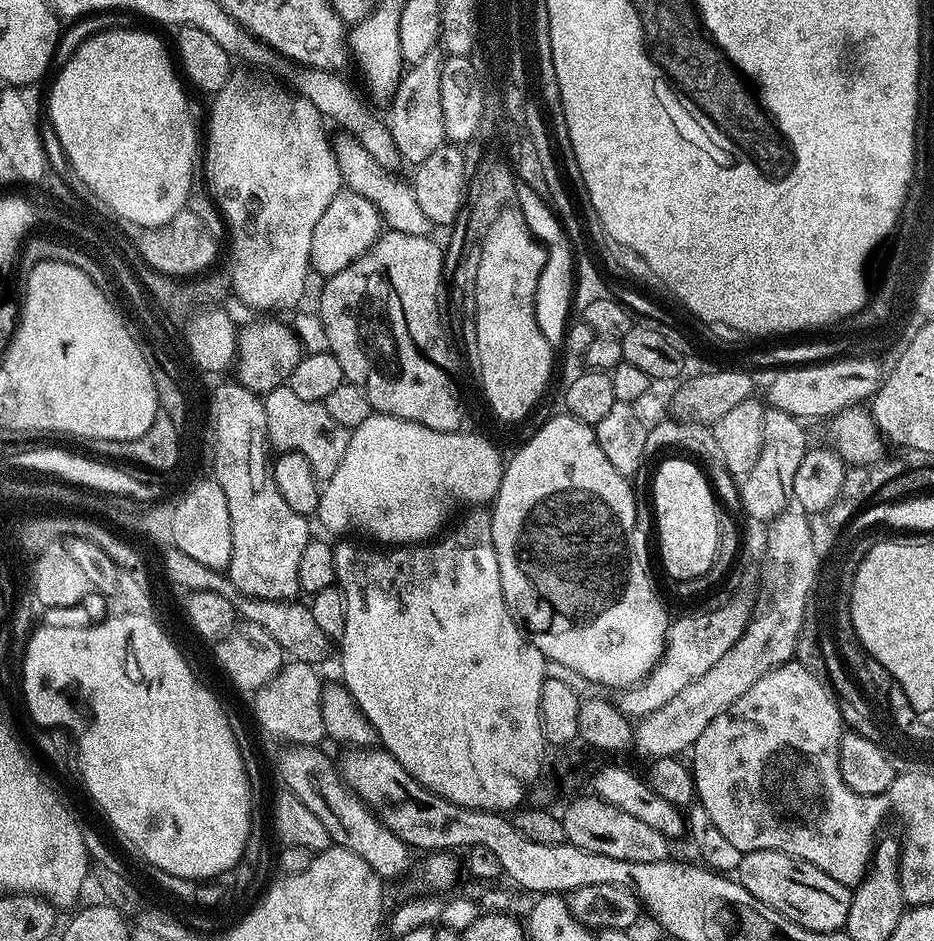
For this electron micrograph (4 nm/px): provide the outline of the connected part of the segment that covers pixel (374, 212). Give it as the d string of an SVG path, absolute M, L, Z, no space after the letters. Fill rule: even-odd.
M341 190L326 210L322 210L322 218L318 218L318 226L314 226L314 234L310 238L310 268L320 278L327 278L346 270L350 262L364 255L365 248L372 243L381 231L382 215L370 201L351 190Z

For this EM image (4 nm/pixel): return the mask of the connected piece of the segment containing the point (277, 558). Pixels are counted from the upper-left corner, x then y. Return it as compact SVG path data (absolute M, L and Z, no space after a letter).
M238 382L220 384L212 388L210 395L215 399L215 416L217 437L220 442L212 454L210 467L213 468L214 479L222 486L222 494L226 494L226 506L230 514L230 530L232 531L232 557L226 569L226 575L232 580L241 596L253 596L256 599L289 600L301 595L298 582L298 558L302 558L302 549L310 538L308 532L309 517L298 514L286 506L286 498L278 494L274 486L274 478L270 467L268 431L266 430L266 414L264 401L249 388L243 388Z

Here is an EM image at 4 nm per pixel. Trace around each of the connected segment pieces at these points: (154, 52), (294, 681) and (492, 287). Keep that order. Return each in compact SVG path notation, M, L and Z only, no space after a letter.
M117 26L109 28L96 35L88 37L78 46L78 50L63 64L52 84L52 93L48 96L48 116L52 119L51 131L58 134L60 145L64 148L64 155L71 168L77 171L86 186L94 194L102 198L106 204L112 204L112 210L119 210L128 217L166 217L172 212L185 211L189 203L188 191L192 188L192 163L196 160L196 128L192 125L192 112L188 109L188 100L184 97L185 85L174 67L174 60L168 57L164 44L156 36L148 32L135 32L132 28Z
M292 660L285 663L259 693L256 720L270 735L284 740L285 745L316 746L321 743L320 739L325 739L320 705L322 680L316 677L315 672L313 665Z
M500 210L497 217L489 224L486 234L479 237L478 247L480 257L478 258L478 270L476 271L476 350L475 359L480 359L480 384L484 387L484 396L492 400L488 408L500 420L505 420L508 424L516 424L519 420L524 420L532 412L532 407L540 400L540 395L544 392L544 387L548 384L548 379L552 376L552 348L553 341L547 340L539 329L538 320L535 318L535 290L538 288L539 275L542 274L543 267L548 260L549 249L540 243L527 226L523 215L518 210L513 211L512 216L507 216L508 212Z

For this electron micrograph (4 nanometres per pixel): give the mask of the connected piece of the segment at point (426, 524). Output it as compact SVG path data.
M368 416L362 426L351 429L346 454L338 470L323 485L318 509L321 522L332 532L372 535L384 546L411 546L441 531L440 519L447 514L451 500L472 504L468 506L487 505L500 488L506 464L503 459L500 461L499 450L486 437L464 431L439 432L412 420L399 420L397 416Z

